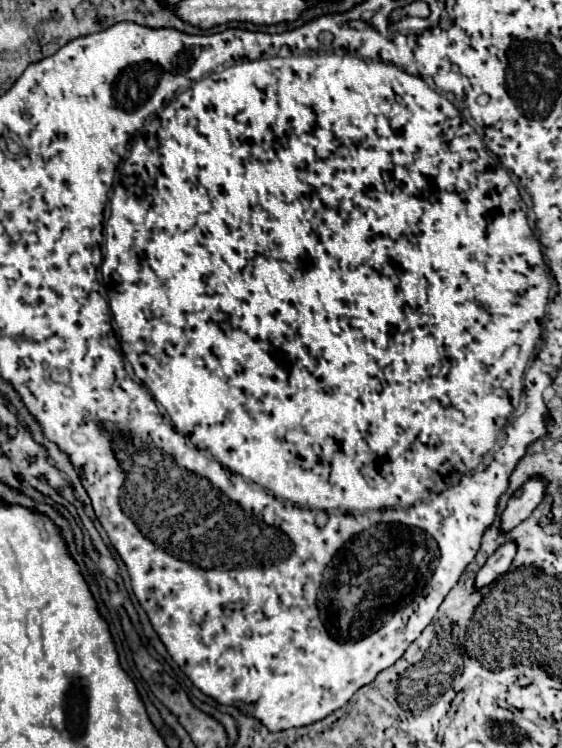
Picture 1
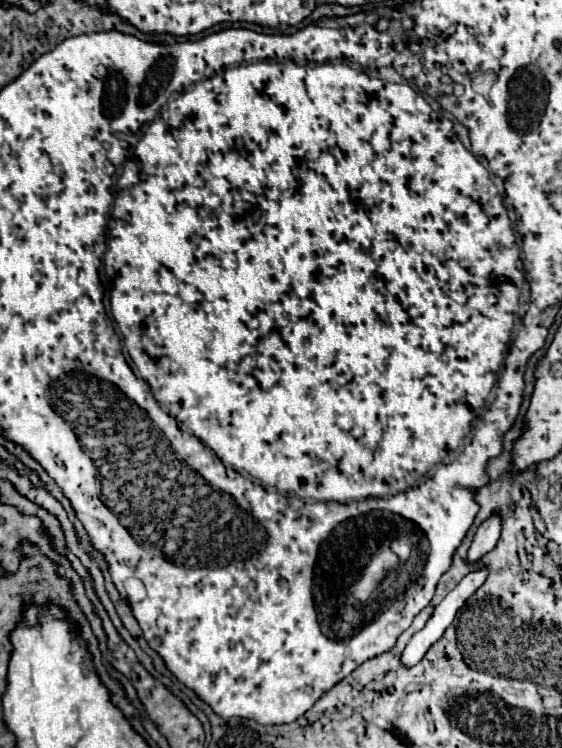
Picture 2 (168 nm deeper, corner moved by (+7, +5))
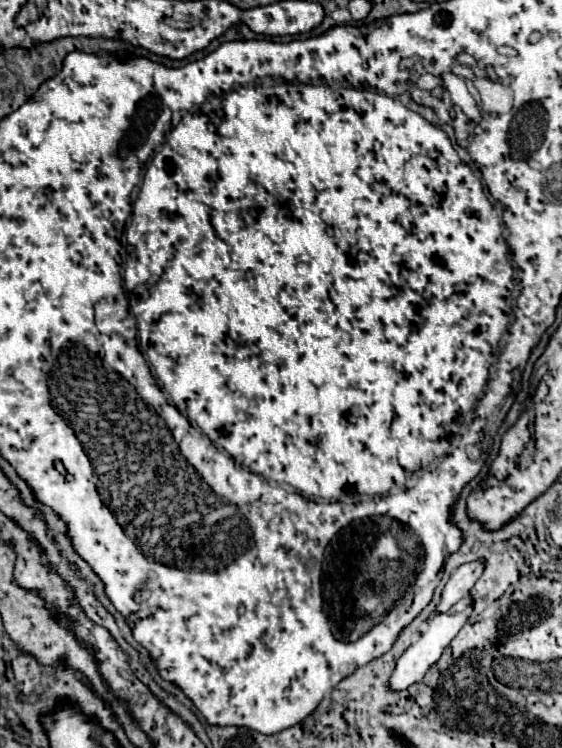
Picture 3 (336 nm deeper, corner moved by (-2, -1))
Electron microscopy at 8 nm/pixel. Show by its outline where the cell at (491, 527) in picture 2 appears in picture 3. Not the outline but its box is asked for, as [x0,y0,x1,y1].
[436,559,486,613]

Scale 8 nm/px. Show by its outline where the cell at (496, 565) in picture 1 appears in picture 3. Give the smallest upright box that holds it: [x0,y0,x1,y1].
[390,595,474,689]

